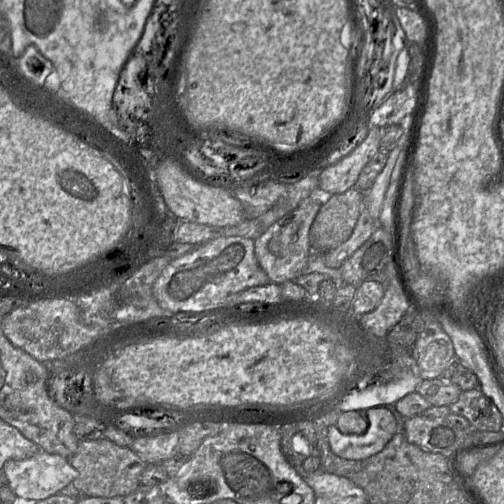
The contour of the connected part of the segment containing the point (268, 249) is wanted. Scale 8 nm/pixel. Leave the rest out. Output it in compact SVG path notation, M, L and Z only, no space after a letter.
M319 188L314 189L299 206L272 224L260 237L254 240L254 252L260 267L270 282L283 284L302 276L302 268L311 254L310 228L320 208L334 194Z

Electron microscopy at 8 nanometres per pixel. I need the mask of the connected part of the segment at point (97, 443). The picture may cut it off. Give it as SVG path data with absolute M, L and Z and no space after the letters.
M105 437L92 440L79 440L75 453L67 458L69 463L78 471L78 477L72 481L74 487L83 496L88 497L125 497L140 485L140 476L147 464L130 448L121 447Z

